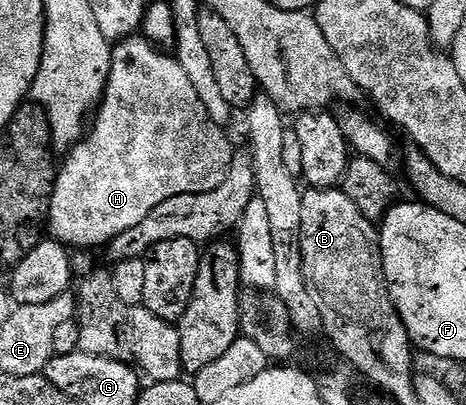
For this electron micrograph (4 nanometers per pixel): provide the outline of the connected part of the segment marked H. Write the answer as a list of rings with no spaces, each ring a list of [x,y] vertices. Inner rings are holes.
[[[143,37],[122,39],[112,47],[112,64],[108,74],[108,84],[104,87],[103,96],[95,108],[94,115],[96,113],[96,120],[93,123],[91,120],[90,123],[92,132],[89,130],[83,140],[76,143],[67,152],[68,160],[65,161],[64,165],[62,163],[59,166],[56,181],[53,184],[52,198],[49,200],[48,214],[46,216],[47,226],[50,225],[52,229],[51,238],[53,240],[59,241],[69,248],[96,247],[99,243],[107,245],[111,243],[112,238],[118,233],[138,225],[138,221],[142,221],[154,208],[162,205],[162,201],[170,201],[170,197],[201,195],[207,191],[218,189],[218,185],[222,185],[222,181],[226,181],[228,172],[232,169],[234,148],[232,148],[231,141],[224,136],[225,128],[221,124],[215,123],[210,117],[206,105],[202,105],[194,85],[190,85],[190,77],[186,77],[186,69],[182,69],[180,60],[171,54],[168,54],[169,56],[163,55],[160,51],[163,50],[157,49]]]

